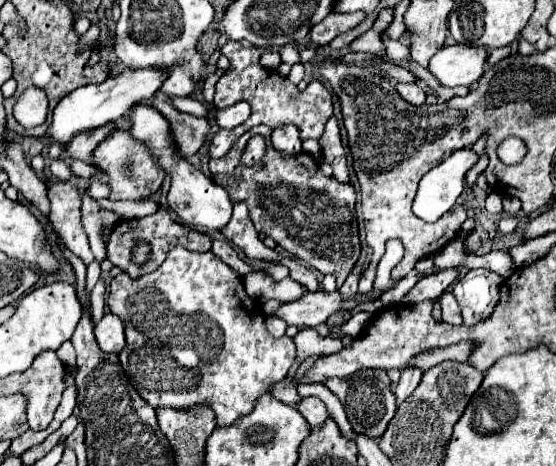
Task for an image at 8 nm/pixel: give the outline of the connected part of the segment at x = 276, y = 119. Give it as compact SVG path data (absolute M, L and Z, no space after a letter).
M229 40L222 46L222 54L228 56L230 60L230 70L218 80L216 84L216 96L214 96L214 106L216 108L226 108L232 106L240 100L246 100L252 106L252 116L238 128L232 130L220 130L210 146L210 156L220 158L224 156L230 146L252 126L256 124L268 124L270 128L282 126L282 124L296 124L300 128L302 138L320 138L322 136L322 124L332 114L332 94L330 90L320 82L312 80L304 92L300 92L288 78L278 74L277 70L262 68L260 66L260 56L262 48L242 48L239 42Z

